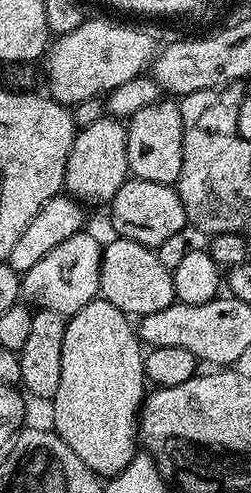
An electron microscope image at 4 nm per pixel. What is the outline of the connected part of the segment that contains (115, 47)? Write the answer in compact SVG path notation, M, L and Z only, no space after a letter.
M85 18L74 33L55 36L42 59L42 75L48 78L47 94L65 105L75 105L107 96L109 91L134 77L145 74L156 58L158 43L148 31L115 23L112 19Z

